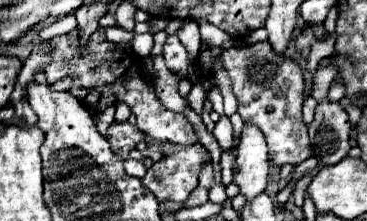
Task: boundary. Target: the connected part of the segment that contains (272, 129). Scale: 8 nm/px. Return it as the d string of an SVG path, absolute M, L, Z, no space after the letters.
M269 41L247 45L241 49L225 49L221 61L229 71L233 93L239 101L237 111L245 123L257 123L257 127L263 131L271 161L279 167L285 163L299 165L301 161L305 161L311 155L311 143L301 117L305 81L299 65L287 57L277 57Z

